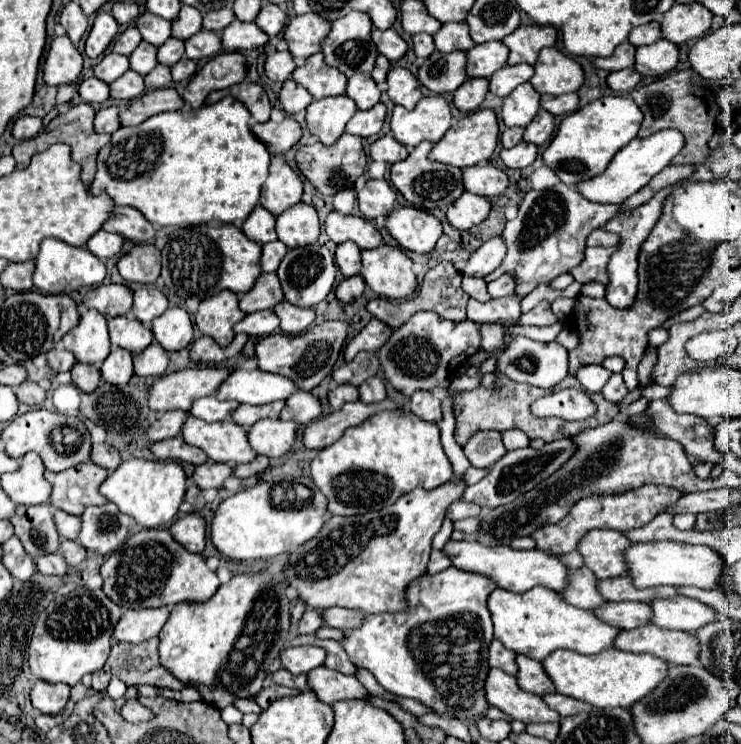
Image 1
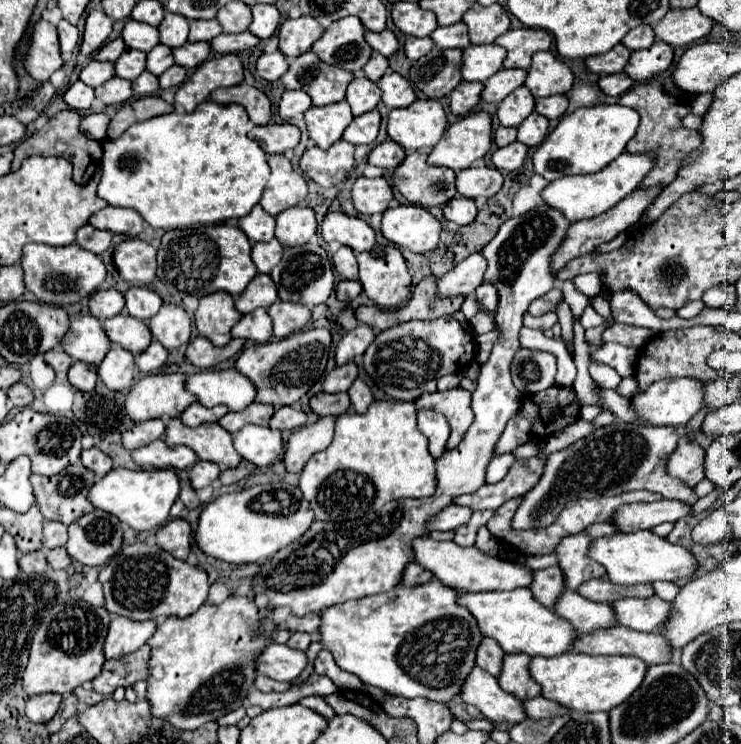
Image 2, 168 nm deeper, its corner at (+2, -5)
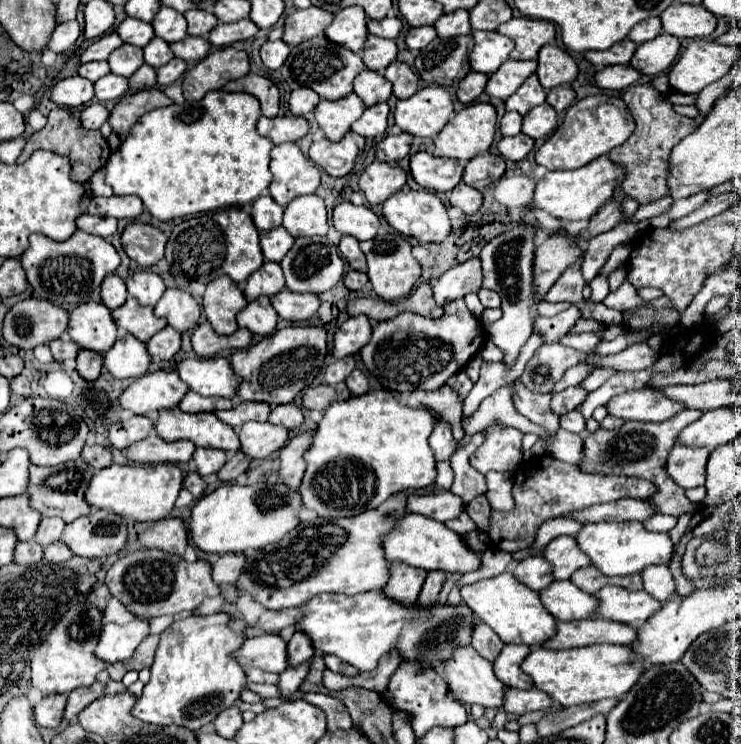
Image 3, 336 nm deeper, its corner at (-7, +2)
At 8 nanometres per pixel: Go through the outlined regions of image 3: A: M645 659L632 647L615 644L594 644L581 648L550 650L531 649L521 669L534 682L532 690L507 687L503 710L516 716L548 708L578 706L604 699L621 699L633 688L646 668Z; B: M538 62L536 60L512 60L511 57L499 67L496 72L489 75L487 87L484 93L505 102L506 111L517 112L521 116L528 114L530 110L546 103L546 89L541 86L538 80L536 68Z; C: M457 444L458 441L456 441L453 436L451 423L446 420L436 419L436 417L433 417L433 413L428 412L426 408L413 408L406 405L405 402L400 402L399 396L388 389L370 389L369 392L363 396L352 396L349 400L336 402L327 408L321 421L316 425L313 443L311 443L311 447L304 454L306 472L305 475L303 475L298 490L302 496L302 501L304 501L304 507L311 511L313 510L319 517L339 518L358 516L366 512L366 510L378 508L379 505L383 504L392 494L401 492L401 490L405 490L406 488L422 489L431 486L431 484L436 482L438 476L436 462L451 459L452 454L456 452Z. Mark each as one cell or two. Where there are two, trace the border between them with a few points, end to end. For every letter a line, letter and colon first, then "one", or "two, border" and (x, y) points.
A: two, border (534, 687), (536, 686), (544, 691), (555, 705)
B: two, border (535, 73), (533, 72), (503, 100)
C: two, border (436, 419), (427, 443), (437, 460)

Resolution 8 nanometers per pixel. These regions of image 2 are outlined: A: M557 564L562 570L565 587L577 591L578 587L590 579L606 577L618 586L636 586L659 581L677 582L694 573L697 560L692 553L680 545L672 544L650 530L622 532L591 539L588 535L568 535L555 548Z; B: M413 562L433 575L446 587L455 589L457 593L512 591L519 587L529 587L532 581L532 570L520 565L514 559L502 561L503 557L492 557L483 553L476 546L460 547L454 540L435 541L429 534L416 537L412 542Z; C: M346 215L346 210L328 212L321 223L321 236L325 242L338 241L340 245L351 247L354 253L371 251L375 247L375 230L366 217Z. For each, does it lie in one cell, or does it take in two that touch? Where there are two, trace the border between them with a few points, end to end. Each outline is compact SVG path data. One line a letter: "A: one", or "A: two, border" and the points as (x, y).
A: two, border (592, 539), (589, 542), (586, 554), (603, 568), (605, 576)
B: one
C: one

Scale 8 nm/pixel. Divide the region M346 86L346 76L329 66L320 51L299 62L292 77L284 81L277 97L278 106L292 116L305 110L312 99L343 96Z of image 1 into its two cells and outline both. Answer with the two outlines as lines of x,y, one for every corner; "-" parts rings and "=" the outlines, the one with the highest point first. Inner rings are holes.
321,51
299,62
292,77
310,92
313,99
343,96
347,86
346,76
329,66
=
291,77
284,81
282,89
277,97
278,106
283,109
287,115
294,115
301,110
305,110
311,104
313,96

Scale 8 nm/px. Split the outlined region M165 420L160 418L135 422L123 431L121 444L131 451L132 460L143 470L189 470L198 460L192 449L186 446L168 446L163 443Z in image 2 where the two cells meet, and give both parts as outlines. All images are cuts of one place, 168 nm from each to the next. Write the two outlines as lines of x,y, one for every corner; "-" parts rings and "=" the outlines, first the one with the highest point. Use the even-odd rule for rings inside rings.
160,418
147,419
144,422
135,422
135,425
123,431
121,444
128,451
144,447
164,436
165,420
=
163,438
152,441
149,445
133,449
132,460
143,470
185,469
189,470
198,460
192,449
186,446
168,446

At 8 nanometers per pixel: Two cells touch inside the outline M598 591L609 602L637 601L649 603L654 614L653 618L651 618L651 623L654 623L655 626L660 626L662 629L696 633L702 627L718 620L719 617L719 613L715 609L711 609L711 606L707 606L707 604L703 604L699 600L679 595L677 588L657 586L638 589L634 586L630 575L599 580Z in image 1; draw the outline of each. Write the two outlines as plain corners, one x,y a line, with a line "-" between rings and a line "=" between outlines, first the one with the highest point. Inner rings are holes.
630,575
599,580
598,591
609,602
637,601
649,603
651,600
661,597
670,599
679,596
677,588
670,586
638,589
634,586
=
682,595
670,599
657,598
651,600
649,606
654,614
651,623
668,630
696,633
719,617
711,606

